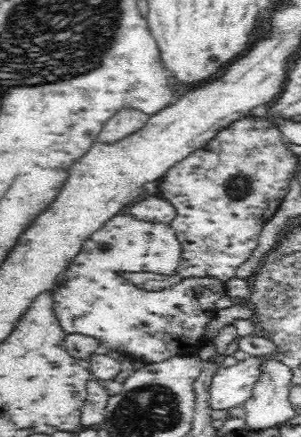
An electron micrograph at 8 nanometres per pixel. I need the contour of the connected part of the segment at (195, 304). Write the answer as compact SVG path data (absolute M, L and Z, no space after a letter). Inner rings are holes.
M114 215L112 219L106 221L98 231L94 231L84 243L82 247L78 249L78 253L70 259L64 272L59 276L59 279L54 285L54 289L50 291L50 296L52 296L52 307L50 310L54 312L60 328L65 331L65 333L79 333L80 335L86 335L98 340L99 345L107 350L107 354L111 351L126 355L131 357L136 361L142 360L146 361L148 365L159 365L162 361L168 361L172 357L192 357L192 355L197 354L197 351L202 345L205 345L210 338L208 337L208 327L209 323L213 320L216 315L216 310L213 305L225 294L226 284L220 281L217 277L207 276L207 277L180 277L178 283L171 287L162 289L160 291L146 291L140 289L122 276L122 273L138 273L138 271L150 271L150 273L159 273L160 275L175 275L179 270L179 263L182 261L182 248L181 243L177 240L174 228L168 223L158 223L156 221L142 221L141 219L136 219L133 215ZM194 285L199 285L203 290L199 293L198 297L194 296L192 292L192 287Z

